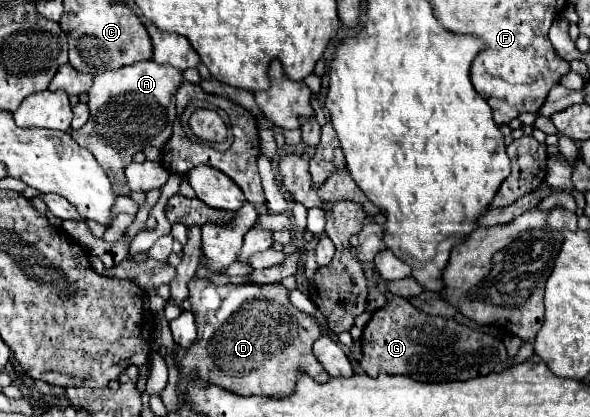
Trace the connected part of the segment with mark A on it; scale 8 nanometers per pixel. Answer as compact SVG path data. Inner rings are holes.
M141 61L125 69L105 71L95 77L89 89L89 121L71 133L71 137L91 151L105 173L113 173L115 195L131 195L125 181L125 167L131 165L133 155L145 145L163 149L171 137L175 111L175 93L183 83L183 73L171 65L159 65L155 61Z

